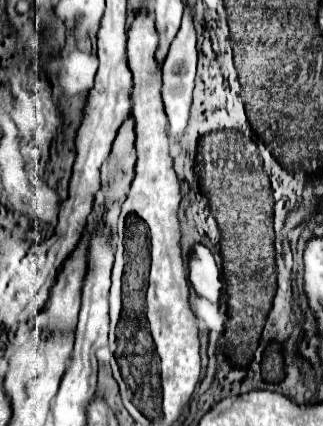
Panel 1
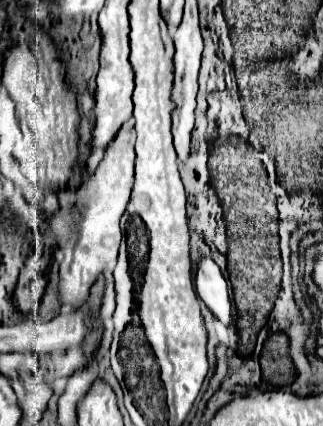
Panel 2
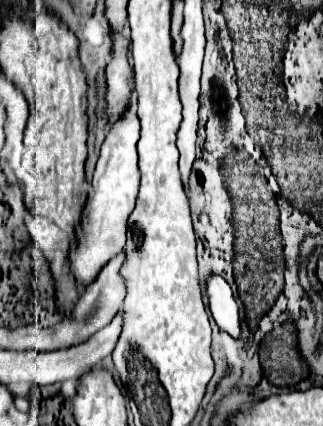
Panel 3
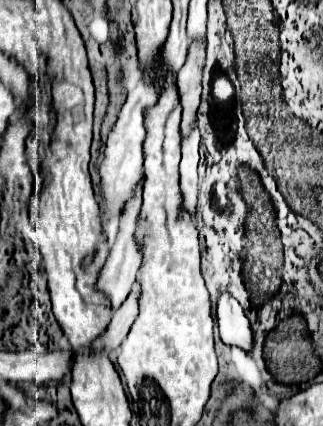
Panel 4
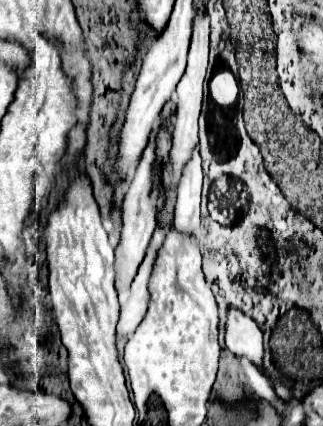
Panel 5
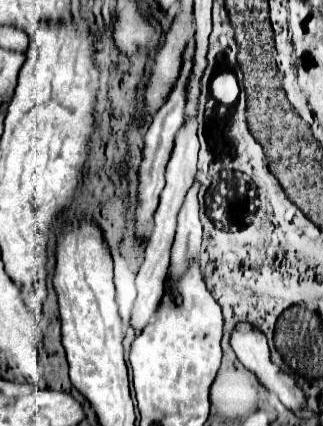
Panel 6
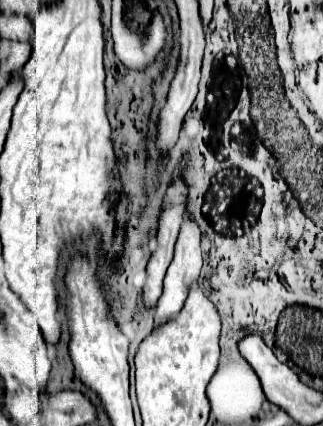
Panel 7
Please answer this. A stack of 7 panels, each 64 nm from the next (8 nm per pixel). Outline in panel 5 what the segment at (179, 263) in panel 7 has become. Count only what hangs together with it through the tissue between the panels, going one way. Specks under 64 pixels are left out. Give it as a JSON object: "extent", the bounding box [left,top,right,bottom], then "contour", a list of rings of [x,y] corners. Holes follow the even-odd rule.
{"extent":[174,146,202,236],"contour":[[[196,146],[192,150],[188,164],[184,164],[178,188],[178,200],[174,208],[174,226],[182,234],[200,236],[200,190],[202,190],[202,168]]]}

